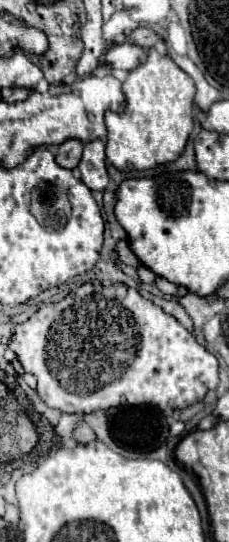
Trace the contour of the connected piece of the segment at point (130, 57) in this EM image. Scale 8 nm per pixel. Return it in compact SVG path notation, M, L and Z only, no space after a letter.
M132 43L114 45L102 57L102 61L104 61L108 71L114 71L114 69L132 71L134 67L138 67L142 63L142 59L146 59L146 49L134 47Z

